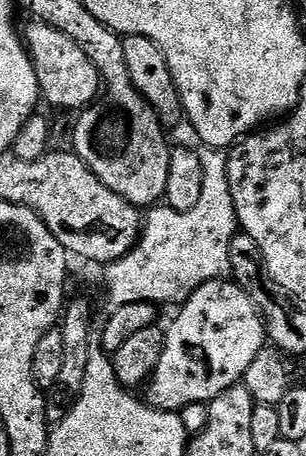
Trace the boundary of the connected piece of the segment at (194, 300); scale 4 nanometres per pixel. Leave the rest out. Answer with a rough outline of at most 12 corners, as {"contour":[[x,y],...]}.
{"contour":[[238,283],[188,296],[147,385],[182,412],[238,386],[267,343]]}

